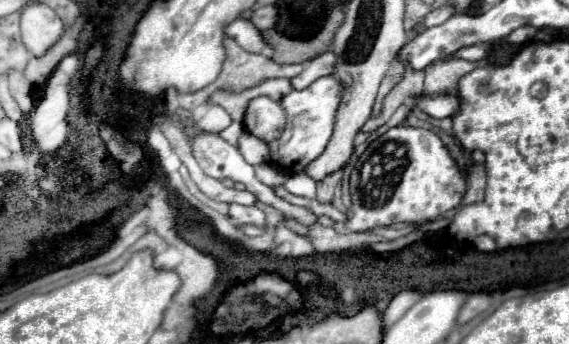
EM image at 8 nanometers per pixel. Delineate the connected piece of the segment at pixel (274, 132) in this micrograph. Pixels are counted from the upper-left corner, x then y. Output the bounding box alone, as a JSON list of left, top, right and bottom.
[244,96,286,142]

